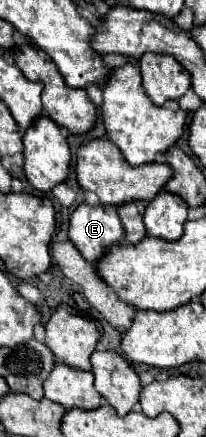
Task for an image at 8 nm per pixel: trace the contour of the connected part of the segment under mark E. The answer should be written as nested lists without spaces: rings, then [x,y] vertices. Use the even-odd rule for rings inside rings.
[[[79,204],[71,214],[69,240],[93,268],[97,268],[97,262],[111,246],[123,240],[123,234],[115,206]]]

